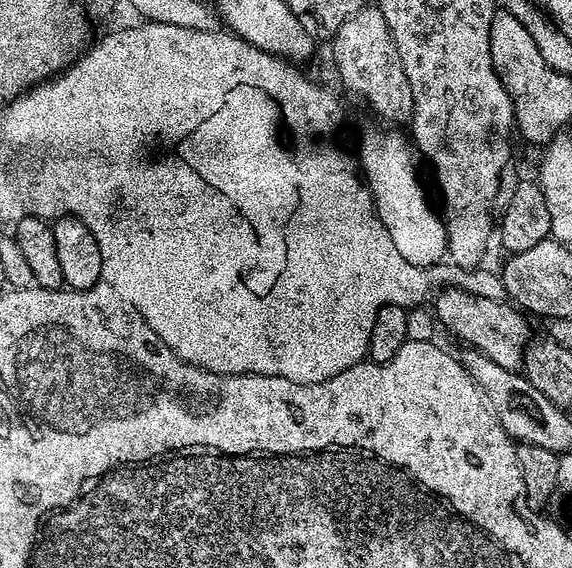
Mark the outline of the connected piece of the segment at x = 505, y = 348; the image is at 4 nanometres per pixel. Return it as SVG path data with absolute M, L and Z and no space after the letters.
M449 287L433 298L433 305L439 323L452 336L459 337L463 346L480 350L484 355L488 355L488 359L492 359L492 363L500 363L500 367L508 367L515 371L523 368L523 357L532 341L525 312L519 311L506 301L480 299L480 295Z

